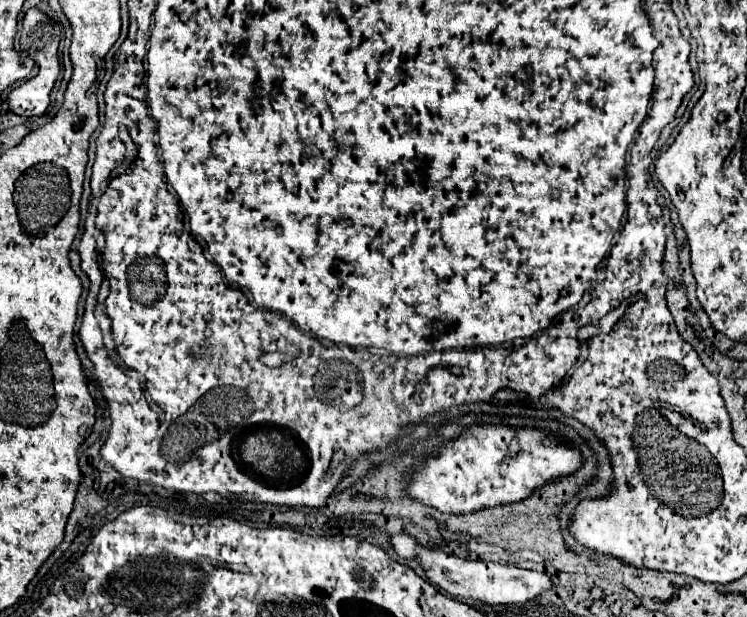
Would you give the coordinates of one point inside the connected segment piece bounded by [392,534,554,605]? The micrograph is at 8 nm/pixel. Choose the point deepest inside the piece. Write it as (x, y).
(490, 583)

